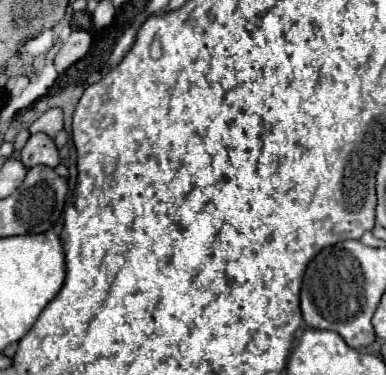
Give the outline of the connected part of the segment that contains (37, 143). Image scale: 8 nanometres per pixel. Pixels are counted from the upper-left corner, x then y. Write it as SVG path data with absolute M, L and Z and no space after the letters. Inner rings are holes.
M34 133L34 135L30 135L30 139L26 141L24 149L20 151L20 159L22 159L22 163L28 169L34 167L34 165L56 167L60 163L60 155L58 155L56 143L46 133Z

